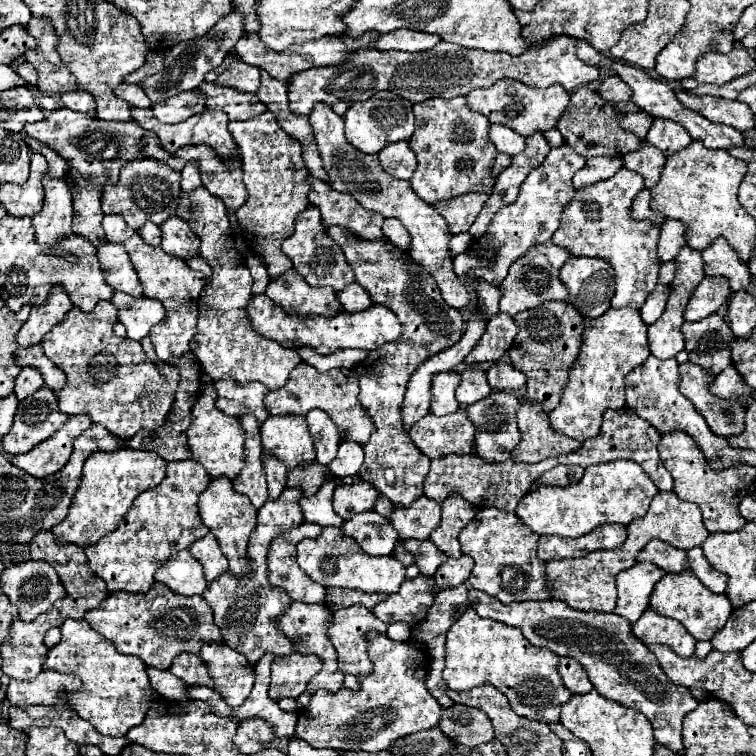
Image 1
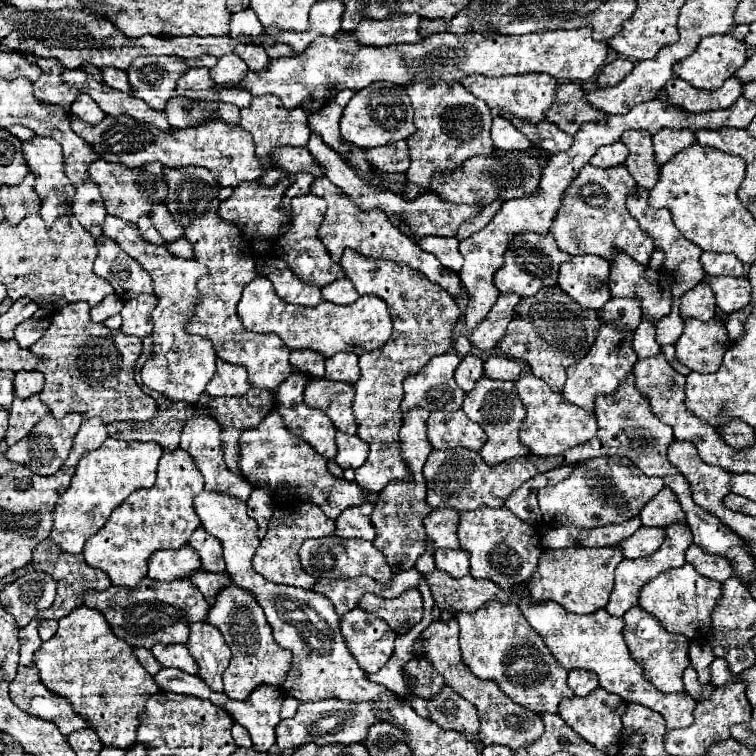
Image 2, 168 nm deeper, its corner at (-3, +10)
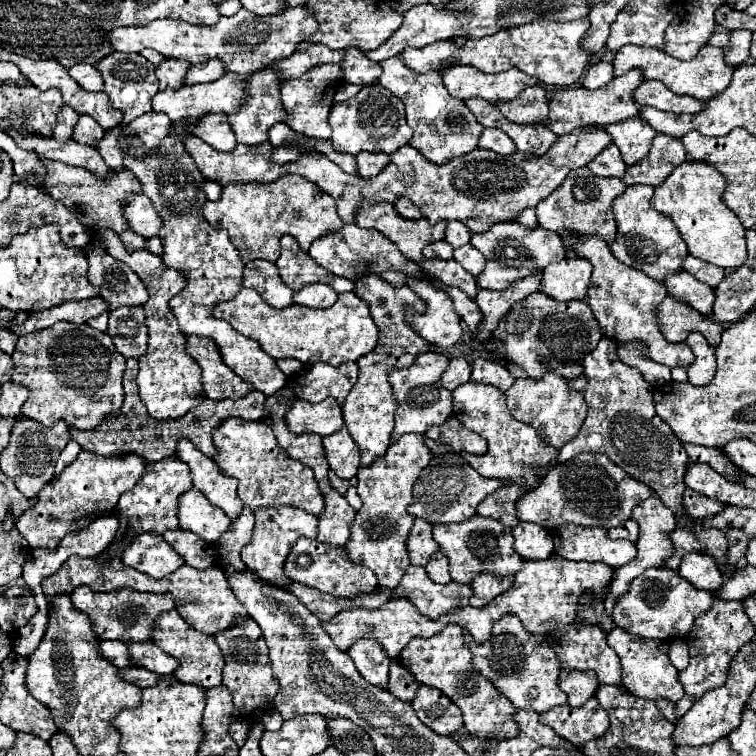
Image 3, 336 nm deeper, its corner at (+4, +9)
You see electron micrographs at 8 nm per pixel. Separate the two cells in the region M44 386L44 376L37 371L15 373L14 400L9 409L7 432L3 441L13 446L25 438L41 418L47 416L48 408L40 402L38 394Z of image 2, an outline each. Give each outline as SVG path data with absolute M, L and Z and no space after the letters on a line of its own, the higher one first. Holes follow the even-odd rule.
M22 371L15 373L14 378L14 399L26 401L30 396L38 395L44 386L44 376L37 371Z
M38 395L30 396L26 401L20 401L20 398L14 399L9 409L7 432L3 441L9 447L13 446L29 435L36 422L47 414L48 408L40 402Z

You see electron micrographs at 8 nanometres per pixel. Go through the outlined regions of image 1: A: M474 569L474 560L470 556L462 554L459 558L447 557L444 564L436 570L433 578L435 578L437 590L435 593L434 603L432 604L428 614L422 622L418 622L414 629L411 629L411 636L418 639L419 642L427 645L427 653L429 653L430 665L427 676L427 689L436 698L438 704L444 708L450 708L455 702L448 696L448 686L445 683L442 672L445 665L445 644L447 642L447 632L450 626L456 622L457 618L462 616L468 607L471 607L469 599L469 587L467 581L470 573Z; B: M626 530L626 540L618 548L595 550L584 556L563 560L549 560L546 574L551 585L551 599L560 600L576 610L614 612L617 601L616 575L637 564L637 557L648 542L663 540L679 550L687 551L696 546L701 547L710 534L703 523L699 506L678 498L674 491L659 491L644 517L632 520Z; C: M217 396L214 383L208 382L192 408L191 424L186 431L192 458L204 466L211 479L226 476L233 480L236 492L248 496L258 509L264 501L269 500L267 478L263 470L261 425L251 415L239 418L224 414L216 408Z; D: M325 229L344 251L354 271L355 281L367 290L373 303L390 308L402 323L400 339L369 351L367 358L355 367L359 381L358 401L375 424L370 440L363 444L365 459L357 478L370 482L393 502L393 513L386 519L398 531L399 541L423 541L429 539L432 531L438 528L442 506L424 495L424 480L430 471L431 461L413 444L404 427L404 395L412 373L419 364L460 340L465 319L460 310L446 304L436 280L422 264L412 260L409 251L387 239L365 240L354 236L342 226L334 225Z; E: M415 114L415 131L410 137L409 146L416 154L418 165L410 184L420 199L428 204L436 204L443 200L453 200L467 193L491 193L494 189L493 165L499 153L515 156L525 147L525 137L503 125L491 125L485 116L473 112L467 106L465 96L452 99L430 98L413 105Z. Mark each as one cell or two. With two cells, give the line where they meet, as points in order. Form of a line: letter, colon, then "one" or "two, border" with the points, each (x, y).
A: two, border (466, 583), (459, 583), (454, 587), (437, 590)
B: one
C: two, border (242, 418), (246, 463), (233, 481)
D: two, border (423, 495), (416, 497), (407, 506), (395, 506)
E: two, border (491, 125), (488, 136), (499, 152)

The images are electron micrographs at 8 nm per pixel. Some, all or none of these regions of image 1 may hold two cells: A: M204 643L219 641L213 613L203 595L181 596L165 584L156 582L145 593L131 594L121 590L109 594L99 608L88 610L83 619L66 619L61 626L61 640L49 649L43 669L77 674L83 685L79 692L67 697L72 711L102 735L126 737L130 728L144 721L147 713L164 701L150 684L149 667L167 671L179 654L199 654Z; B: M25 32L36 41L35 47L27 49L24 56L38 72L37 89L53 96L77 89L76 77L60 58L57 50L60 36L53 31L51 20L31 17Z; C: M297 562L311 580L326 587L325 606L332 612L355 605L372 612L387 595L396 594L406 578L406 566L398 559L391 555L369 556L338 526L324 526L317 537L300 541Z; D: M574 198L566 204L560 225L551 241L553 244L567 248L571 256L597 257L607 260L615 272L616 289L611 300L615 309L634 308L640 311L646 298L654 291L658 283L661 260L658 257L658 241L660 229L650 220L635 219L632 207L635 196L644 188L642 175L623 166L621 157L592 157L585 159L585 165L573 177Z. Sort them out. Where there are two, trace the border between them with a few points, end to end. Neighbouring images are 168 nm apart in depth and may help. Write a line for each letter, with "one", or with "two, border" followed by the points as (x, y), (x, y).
A: two, border (82, 619), (107, 638), (120, 652), (137, 655), (148, 667)
B: one
C: two, border (326, 588), (338, 586), (353, 588), (367, 593), (382, 592), (386, 595)
D: two, border (622, 164), (606, 179), (595, 181), (576, 190)

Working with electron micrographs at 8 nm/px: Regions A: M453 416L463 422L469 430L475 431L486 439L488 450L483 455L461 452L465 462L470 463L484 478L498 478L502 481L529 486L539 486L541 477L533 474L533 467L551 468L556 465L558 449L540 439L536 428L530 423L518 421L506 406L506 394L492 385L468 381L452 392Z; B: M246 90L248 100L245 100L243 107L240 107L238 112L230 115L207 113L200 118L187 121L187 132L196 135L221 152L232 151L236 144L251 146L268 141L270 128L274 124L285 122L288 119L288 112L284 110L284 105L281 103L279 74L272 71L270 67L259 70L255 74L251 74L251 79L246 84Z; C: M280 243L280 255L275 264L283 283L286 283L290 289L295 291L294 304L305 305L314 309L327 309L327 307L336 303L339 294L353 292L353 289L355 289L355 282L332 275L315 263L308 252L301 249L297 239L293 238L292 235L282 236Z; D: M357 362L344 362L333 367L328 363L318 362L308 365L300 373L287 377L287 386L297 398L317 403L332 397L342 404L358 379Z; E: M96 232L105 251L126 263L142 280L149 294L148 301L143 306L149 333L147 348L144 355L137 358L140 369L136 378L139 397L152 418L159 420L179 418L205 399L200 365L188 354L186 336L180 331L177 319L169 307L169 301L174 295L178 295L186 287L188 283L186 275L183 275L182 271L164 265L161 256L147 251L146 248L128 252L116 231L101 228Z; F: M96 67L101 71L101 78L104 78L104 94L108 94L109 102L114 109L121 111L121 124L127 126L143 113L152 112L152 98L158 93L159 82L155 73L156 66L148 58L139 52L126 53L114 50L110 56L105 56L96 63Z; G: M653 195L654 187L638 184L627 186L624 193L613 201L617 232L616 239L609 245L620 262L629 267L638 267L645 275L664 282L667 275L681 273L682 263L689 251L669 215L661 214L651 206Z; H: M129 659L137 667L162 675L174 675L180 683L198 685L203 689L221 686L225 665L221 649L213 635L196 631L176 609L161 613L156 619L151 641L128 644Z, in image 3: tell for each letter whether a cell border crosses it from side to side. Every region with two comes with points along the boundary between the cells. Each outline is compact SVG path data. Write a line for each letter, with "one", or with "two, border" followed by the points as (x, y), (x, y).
A: one
B: two, border (227, 115), (227, 122), (232, 129), (237, 143)
C: two, border (295, 292), (307, 284), (325, 283), (329, 284), (338, 294)
D: one
E: one
F: one
G: one
H: two, border (151, 641), (174, 657), (179, 663), (174, 674)

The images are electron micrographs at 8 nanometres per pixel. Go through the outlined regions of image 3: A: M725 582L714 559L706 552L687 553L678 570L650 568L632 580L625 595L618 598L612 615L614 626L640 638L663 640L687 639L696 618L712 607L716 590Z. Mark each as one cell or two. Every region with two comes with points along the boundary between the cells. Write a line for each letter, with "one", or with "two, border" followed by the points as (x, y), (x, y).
A: two, border (677, 570), (693, 586), (714, 594)

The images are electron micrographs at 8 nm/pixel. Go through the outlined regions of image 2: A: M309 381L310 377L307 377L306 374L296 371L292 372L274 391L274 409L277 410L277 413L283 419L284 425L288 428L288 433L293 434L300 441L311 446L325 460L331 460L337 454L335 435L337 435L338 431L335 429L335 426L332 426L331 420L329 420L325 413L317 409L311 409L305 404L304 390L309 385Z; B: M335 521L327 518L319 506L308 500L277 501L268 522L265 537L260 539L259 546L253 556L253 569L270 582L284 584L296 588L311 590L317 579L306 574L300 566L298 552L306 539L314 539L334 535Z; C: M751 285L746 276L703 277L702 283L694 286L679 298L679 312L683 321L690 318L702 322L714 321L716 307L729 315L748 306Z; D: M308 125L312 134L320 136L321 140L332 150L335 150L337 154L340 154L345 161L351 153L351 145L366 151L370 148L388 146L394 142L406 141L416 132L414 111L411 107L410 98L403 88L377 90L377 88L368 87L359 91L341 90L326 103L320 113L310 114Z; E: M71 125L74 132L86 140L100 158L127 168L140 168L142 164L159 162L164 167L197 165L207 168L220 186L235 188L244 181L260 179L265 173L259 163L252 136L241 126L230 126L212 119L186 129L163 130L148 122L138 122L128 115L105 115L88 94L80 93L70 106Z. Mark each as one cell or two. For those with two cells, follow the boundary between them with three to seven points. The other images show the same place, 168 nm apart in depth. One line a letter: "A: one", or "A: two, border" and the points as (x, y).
A: one
B: one
C: two, border (702, 283), (711, 290), (716, 306)
D: two, border (355, 91), (339, 118), (339, 135), (350, 145)
E: two, border (106, 115), (95, 125), (90, 125), (77, 117), (72, 117)

